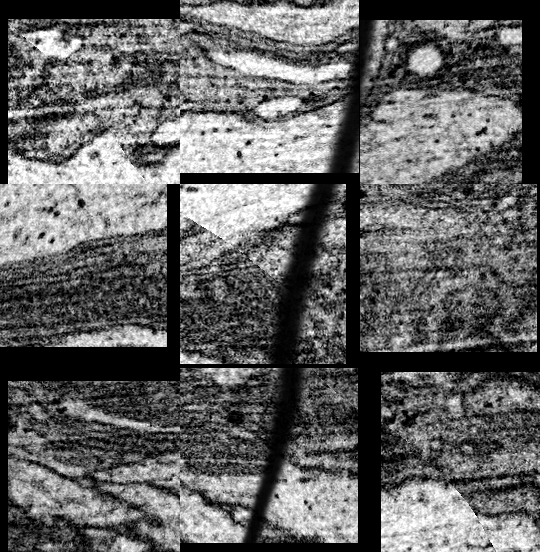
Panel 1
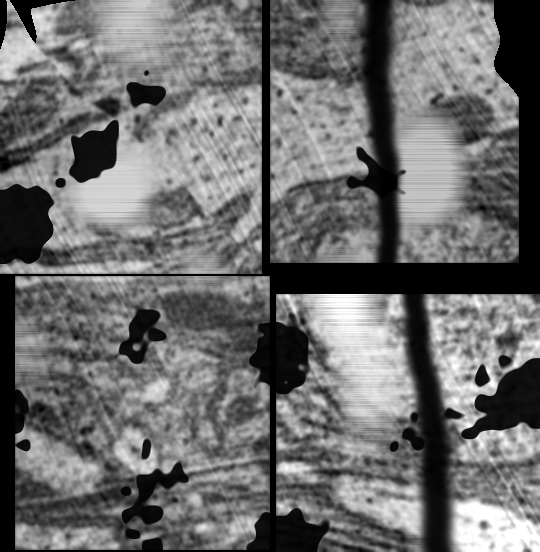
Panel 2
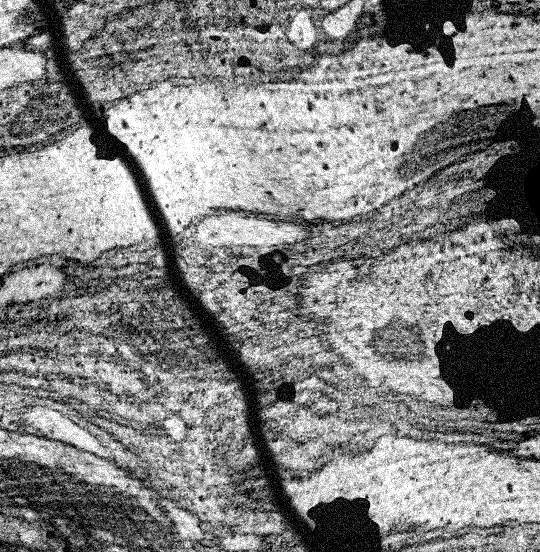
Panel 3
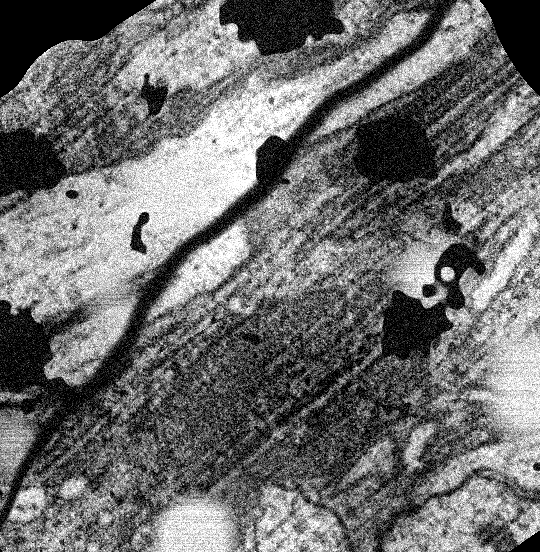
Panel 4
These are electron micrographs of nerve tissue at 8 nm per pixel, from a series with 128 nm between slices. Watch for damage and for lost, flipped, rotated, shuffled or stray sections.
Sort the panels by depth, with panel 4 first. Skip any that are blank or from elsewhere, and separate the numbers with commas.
4, 1, 3, 2

